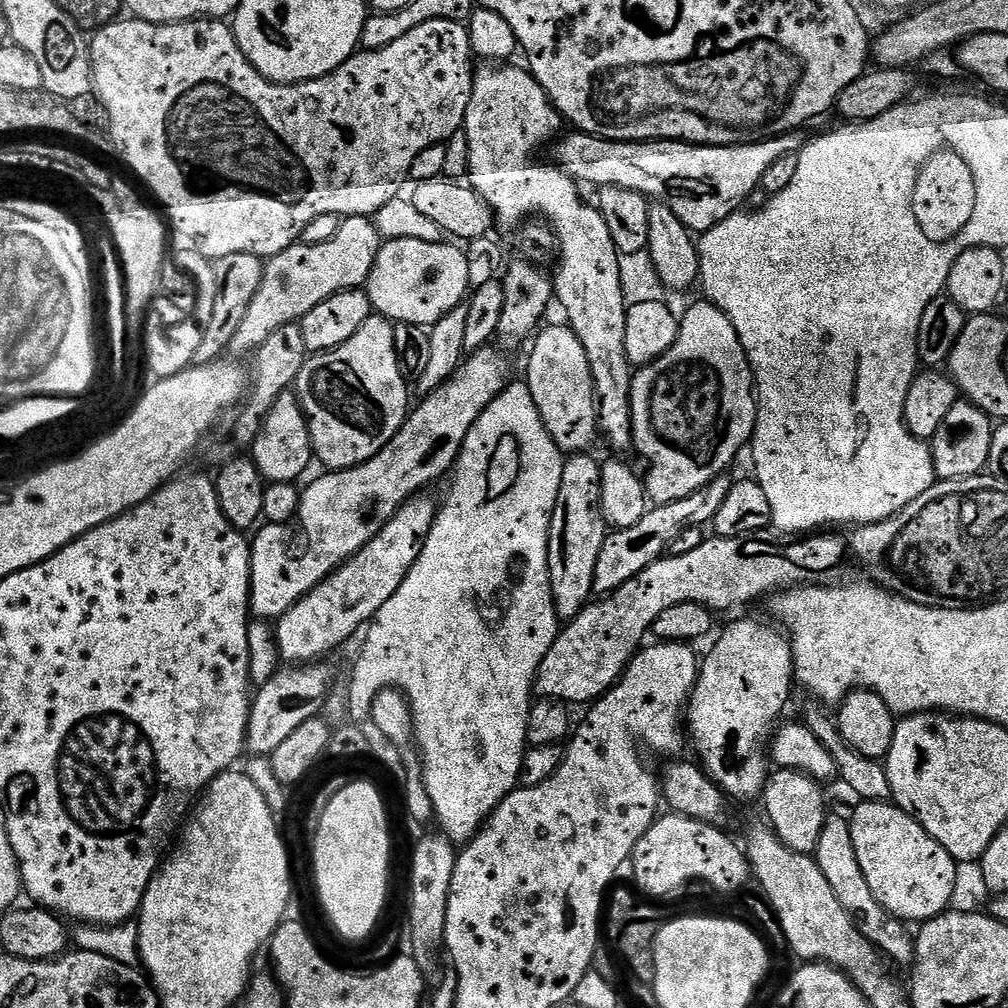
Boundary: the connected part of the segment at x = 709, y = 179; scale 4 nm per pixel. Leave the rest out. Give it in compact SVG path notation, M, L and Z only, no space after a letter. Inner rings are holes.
M576 130L553 143L552 158L577 183L642 193L673 210L690 232L703 234L741 209L743 200L759 189L762 177L774 162L801 151L804 138L800 135L795 131L750 144L697 145L676 138L608 140Z

